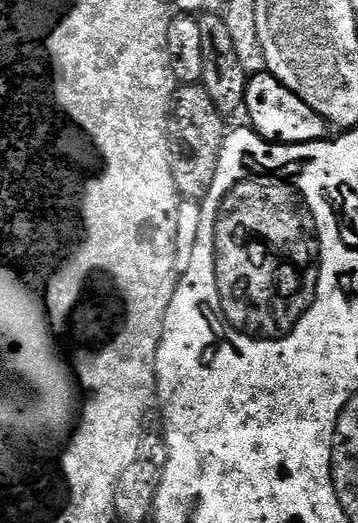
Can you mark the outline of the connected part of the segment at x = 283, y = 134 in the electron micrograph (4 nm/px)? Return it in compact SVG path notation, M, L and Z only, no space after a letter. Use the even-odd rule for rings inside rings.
M269 71L253 74L247 79L245 88L244 112L247 113L250 121L249 125L253 131L259 133L264 140L280 144L309 144L315 140L323 140L329 135L330 125L328 121L323 120L306 102L302 102L293 91L282 83L278 82Z

